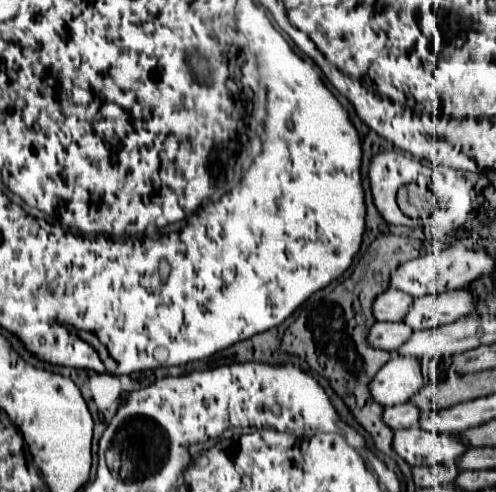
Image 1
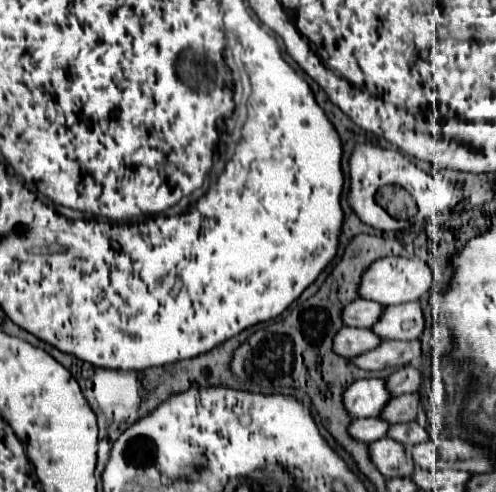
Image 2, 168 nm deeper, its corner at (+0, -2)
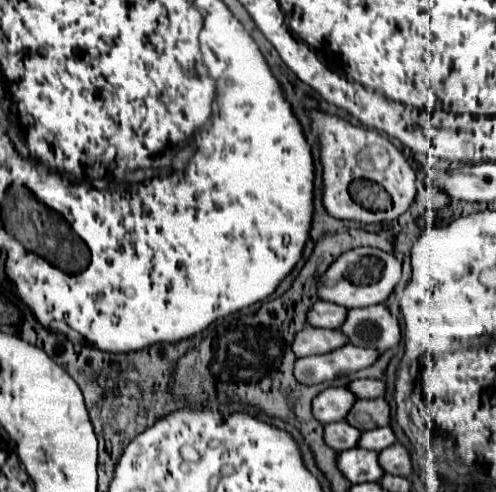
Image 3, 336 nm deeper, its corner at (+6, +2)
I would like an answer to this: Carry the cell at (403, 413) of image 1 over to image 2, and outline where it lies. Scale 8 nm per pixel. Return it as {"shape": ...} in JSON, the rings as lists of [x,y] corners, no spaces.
{"shape":[[[361,418],[361,420],[351,420],[347,432],[351,438],[371,444],[375,440],[381,440],[387,434],[387,422],[379,420],[379,418]]]}

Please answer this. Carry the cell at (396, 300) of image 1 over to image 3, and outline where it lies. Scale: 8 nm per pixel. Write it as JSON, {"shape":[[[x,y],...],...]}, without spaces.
{"shape":[[[319,300],[309,310],[307,320],[311,326],[317,326],[317,328],[341,328],[347,312],[349,310],[341,308],[339,304],[329,304],[325,300]]]}

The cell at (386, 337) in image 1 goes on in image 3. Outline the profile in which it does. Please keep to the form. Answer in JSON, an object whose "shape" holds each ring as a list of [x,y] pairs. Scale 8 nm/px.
{"shape":[[[307,326],[305,330],[297,332],[293,350],[297,356],[313,356],[313,354],[327,354],[341,346],[345,346],[349,340],[341,330],[325,330],[325,328],[313,328]]]}

